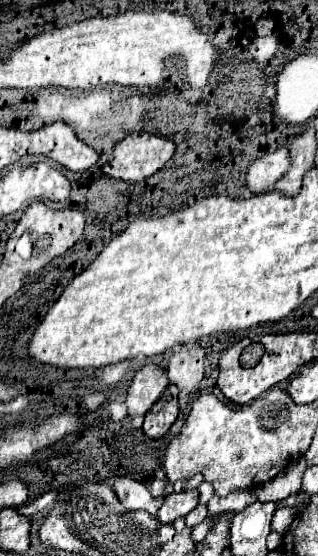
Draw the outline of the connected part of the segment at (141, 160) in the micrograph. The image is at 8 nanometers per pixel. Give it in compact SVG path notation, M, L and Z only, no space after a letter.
M133 132L115 146L113 160L103 170L111 178L137 184L159 172L173 154L175 142L149 132Z

